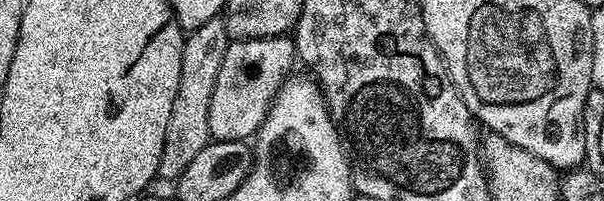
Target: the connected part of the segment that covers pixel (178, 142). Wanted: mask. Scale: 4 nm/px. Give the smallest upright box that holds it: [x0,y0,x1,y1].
[157,18,230,182]

